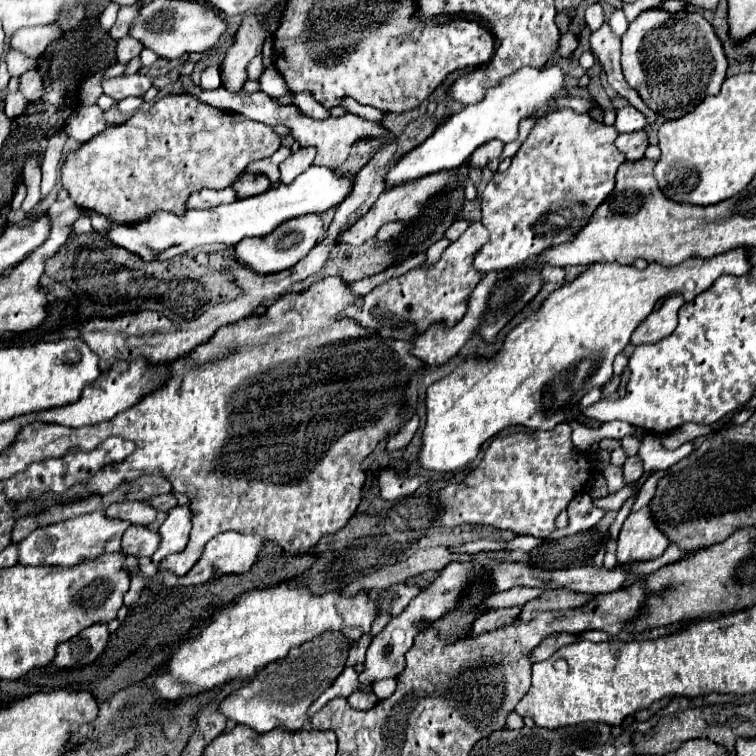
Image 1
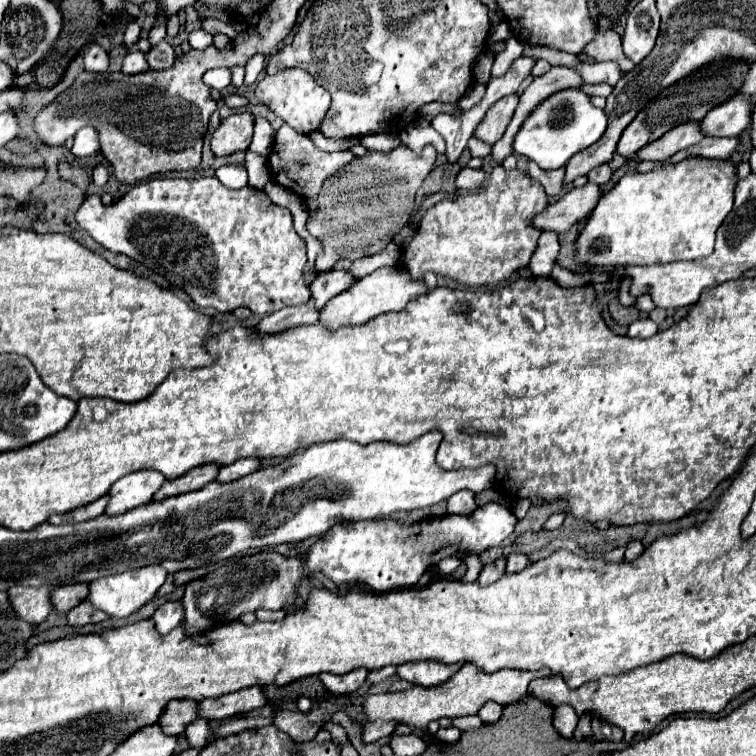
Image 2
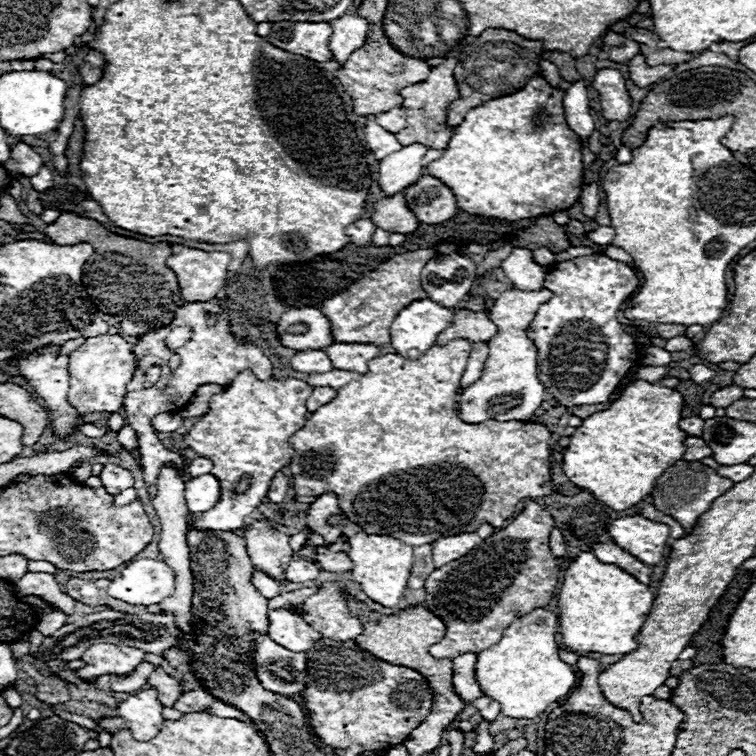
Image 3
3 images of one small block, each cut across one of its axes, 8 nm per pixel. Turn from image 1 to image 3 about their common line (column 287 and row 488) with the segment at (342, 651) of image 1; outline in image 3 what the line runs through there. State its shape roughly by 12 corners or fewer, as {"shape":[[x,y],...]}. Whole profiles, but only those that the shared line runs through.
{"shape":[[678,460],[656,480],[654,506],[690,532],[734,486],[702,462]]}

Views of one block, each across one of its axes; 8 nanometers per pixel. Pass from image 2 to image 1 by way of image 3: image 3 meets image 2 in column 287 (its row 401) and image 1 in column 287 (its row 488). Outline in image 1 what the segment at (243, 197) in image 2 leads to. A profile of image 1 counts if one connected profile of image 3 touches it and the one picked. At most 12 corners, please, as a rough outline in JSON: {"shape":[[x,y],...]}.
{"shape":[[298,216],[236,256],[260,274],[288,270],[316,246],[320,216]]}

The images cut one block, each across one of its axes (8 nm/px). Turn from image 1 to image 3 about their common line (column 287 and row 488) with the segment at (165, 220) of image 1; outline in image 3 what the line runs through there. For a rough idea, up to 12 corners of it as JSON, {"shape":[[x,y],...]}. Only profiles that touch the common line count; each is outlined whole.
{"shape":[[212,474],[186,482],[184,500],[192,514],[220,500],[220,482]]}

